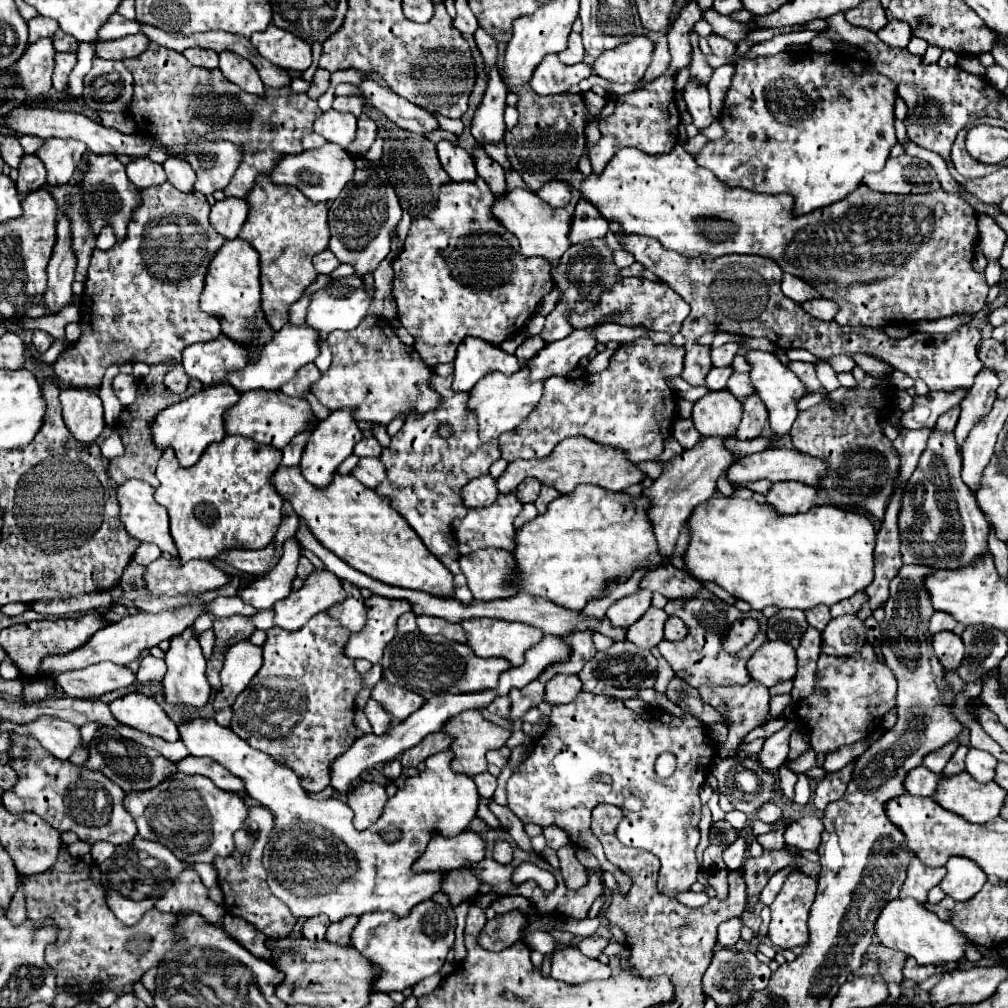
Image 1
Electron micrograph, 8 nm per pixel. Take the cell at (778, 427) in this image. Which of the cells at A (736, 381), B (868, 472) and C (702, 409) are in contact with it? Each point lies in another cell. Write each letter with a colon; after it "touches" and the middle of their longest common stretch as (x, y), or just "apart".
A: touches (751, 382)
B: touches (793, 423)
C: apart

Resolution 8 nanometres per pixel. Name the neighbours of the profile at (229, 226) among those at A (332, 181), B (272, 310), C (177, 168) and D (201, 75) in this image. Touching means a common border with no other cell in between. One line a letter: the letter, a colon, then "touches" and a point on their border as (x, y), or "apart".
A: apart
B: touches (246, 216)
C: apart
D: touches (235, 197)

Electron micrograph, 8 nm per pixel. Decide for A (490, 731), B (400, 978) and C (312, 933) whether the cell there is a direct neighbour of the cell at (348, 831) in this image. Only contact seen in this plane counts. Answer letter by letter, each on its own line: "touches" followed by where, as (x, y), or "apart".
A: touches (453, 769)
B: touches (392, 911)
C: touches (322, 914)

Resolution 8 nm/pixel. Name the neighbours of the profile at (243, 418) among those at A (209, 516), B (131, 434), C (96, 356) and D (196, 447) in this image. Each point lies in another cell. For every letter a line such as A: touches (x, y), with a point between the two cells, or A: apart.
A: touches (255, 440)
B: apart
C: apart
D: touches (226, 410)

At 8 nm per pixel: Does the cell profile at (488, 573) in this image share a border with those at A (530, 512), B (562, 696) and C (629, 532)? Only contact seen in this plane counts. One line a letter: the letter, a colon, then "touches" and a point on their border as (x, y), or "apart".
A: apart
B: apart
C: touches (511, 567)

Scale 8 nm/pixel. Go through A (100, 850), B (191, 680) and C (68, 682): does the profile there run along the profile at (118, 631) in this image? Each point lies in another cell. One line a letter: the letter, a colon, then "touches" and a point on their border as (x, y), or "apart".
A: apart
B: touches (179, 633)
C: touches (91, 665)

